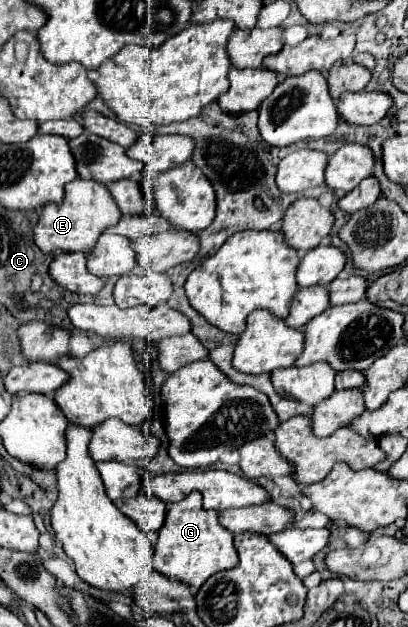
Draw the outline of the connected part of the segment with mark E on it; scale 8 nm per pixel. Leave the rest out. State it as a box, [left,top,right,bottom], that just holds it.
[34,179,120,253]

